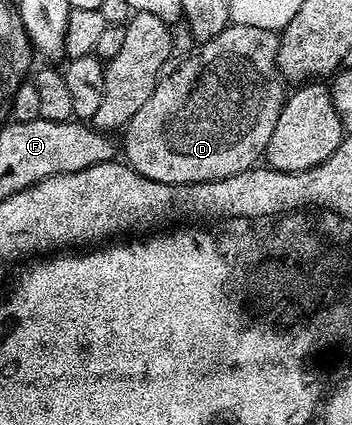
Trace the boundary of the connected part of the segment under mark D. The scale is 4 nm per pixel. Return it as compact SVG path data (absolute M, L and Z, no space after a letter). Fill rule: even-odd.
M232 23L222 33L218 33L218 37L199 44L196 50L200 51L194 52L189 59L182 60L176 68L173 66L161 78L159 85L155 87L155 91L150 95L149 100L146 101L145 105L142 105L141 109L124 129L126 139L124 143L122 141L122 151L123 154L124 151L126 153L124 159L128 166L134 168L140 176L144 176L148 180L162 181L172 187L177 187L183 183L209 183L215 179L234 177L234 173L242 173L246 169L257 166L265 158L264 150L266 145L270 145L270 137L274 134L274 125L278 125L278 113L282 113L286 98L286 90L284 91L286 80L280 73L280 66L276 64L279 44L280 37L277 32L270 29L260 29L254 25L242 25L241 23Z

